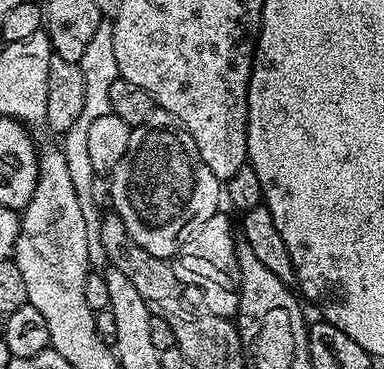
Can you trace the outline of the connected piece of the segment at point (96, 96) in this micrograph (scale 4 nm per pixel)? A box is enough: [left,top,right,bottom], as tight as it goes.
[62,22,120,210]

